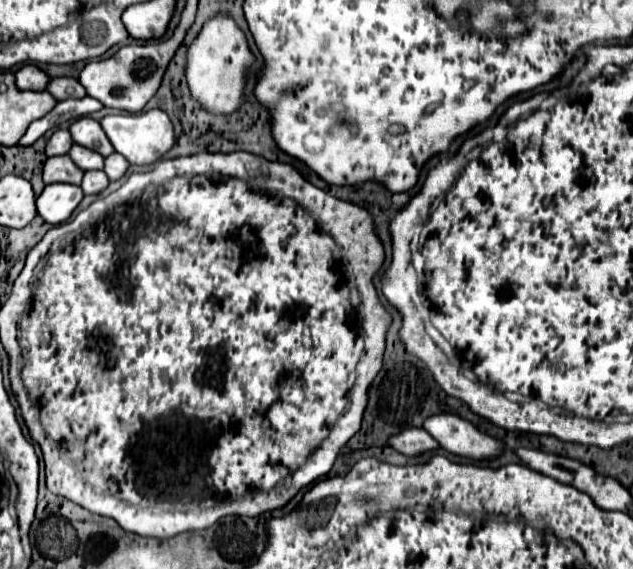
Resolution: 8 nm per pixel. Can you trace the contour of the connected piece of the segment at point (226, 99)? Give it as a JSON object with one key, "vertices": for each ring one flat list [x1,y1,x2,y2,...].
{"vertices":[[227,16,211,18,187,52,187,84,191,96,209,112,229,116,243,104,245,70,253,64,253,54,247,48,245,34]]}

